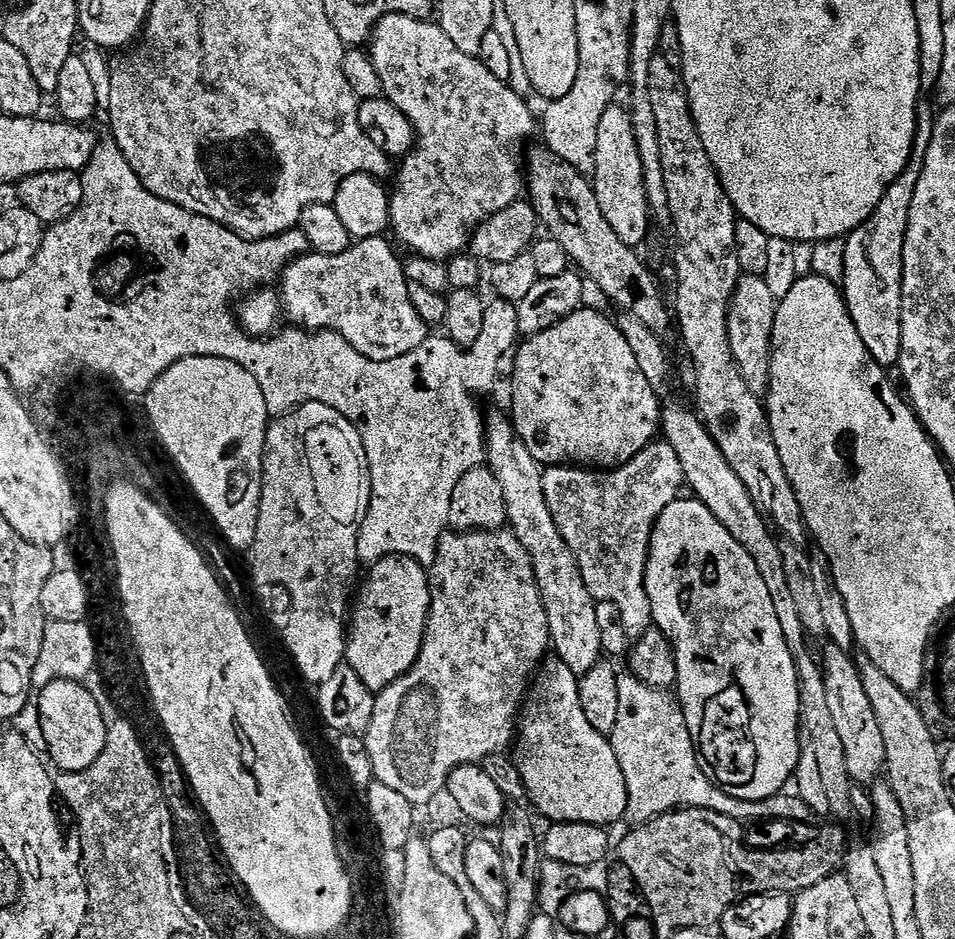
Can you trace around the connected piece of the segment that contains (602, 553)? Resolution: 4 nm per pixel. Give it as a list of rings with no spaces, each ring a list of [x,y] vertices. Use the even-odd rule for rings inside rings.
[[[653,442],[629,464],[611,470],[552,466],[546,477],[558,505],[560,533],[581,564],[592,596],[598,602],[616,603],[629,621],[651,617],[654,605],[648,595],[648,558],[656,523],[686,488],[684,467],[674,446]]]

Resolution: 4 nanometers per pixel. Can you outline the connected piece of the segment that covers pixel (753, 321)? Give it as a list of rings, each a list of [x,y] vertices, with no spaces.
[[[745,275],[733,295],[733,311],[729,313],[728,320],[728,333],[730,334],[731,350],[735,360],[744,376],[747,377],[749,386],[761,394],[767,391],[772,374],[772,344],[766,341],[768,328],[772,328],[770,320],[776,320],[776,317],[772,315],[772,298],[770,298],[772,287],[773,285],[765,277]]]

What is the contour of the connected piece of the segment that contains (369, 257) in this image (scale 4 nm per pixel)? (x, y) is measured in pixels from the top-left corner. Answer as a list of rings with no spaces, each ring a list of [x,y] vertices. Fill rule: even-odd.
[[[372,236],[368,240],[353,243],[351,248],[338,254],[312,250],[307,256],[296,257],[279,277],[280,296],[276,292],[268,292],[272,290],[258,290],[243,301],[245,304],[242,323],[245,329],[261,338],[275,333],[281,308],[289,325],[299,326],[305,330],[339,332],[363,356],[371,360],[393,360],[411,352],[421,351],[425,342],[430,339],[430,324],[416,308],[413,293],[408,293],[410,281],[405,272],[405,265],[396,257],[395,250],[386,241],[387,239],[379,236]]]

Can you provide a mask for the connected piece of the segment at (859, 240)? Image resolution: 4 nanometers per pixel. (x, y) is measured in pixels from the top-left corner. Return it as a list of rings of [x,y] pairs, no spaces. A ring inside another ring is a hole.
[[[910,166],[886,190],[876,212],[862,226],[848,233],[842,290],[849,302],[849,312],[859,326],[872,356],[885,366],[896,366],[904,350],[906,308],[904,312],[904,247],[910,226],[914,192],[920,182],[921,169]]]

